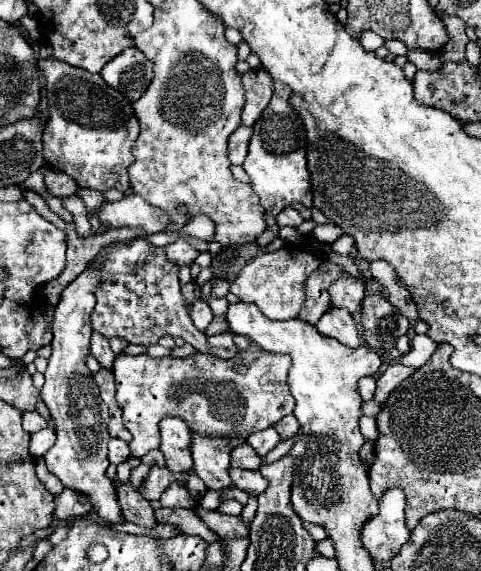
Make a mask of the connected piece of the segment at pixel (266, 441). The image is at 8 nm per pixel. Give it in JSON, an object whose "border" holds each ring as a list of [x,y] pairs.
{"border":[[[268,427],[266,431],[256,431],[246,441],[248,441],[248,445],[252,445],[256,449],[258,455],[266,455],[270,449],[274,449],[278,445],[280,435],[278,435],[278,431],[274,427]]]}

